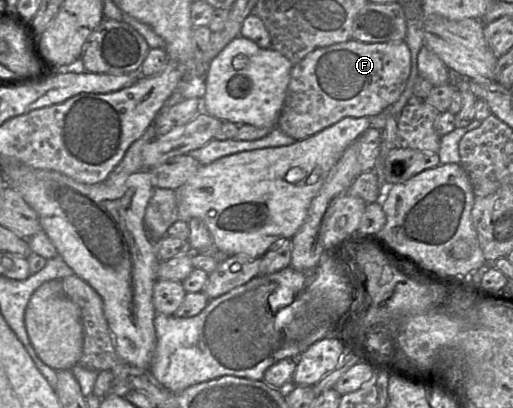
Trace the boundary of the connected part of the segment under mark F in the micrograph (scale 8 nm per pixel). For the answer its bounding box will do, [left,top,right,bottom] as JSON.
[277,39,411,141]

